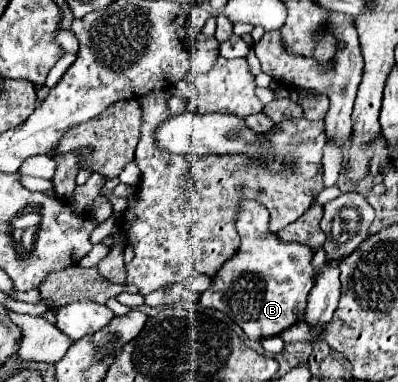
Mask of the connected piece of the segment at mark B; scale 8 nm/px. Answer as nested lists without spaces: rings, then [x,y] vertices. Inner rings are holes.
[[[254,201],[242,203],[238,235],[242,239],[238,251],[212,277],[200,305],[226,313],[252,341],[262,341],[306,319],[306,299],[318,273],[312,265],[314,251],[308,243],[288,243],[272,233],[270,213]]]

